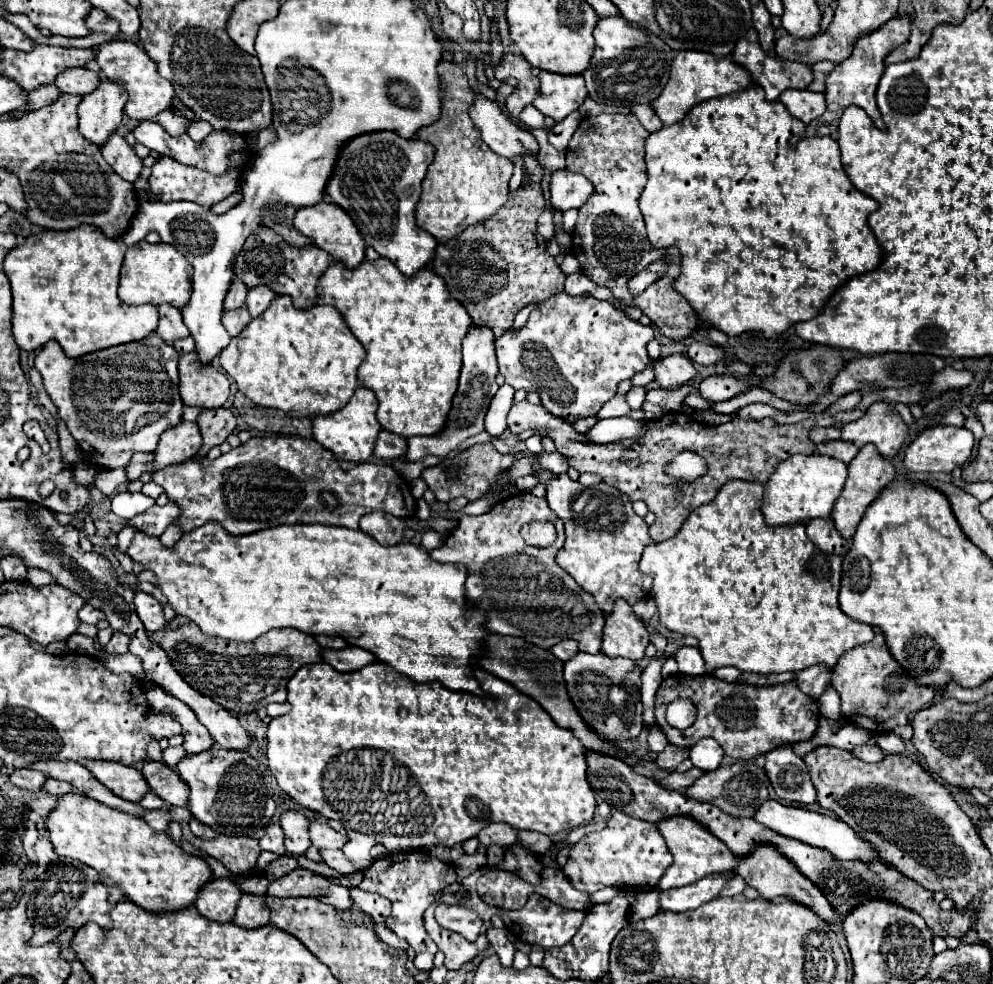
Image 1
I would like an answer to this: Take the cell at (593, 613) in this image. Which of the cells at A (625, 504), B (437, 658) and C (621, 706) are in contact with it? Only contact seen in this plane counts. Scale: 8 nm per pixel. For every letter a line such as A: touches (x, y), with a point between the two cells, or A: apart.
A: touches (563, 568)
B: touches (464, 586)
C: touches (589, 652)

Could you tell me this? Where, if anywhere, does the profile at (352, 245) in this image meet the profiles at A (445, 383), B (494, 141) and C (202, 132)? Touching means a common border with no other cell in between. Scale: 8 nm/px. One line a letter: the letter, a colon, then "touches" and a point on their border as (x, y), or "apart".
A: touches (345, 263)
B: apart
C: apart

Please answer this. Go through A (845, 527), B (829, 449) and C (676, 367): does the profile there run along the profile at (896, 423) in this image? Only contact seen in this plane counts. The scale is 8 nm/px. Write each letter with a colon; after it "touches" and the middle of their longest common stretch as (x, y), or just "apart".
A: touches (877, 450)
B: touches (849, 442)
C: apart

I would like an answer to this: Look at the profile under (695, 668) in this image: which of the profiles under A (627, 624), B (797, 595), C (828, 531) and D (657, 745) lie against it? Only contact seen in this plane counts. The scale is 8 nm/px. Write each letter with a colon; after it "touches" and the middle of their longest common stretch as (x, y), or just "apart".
A: apart
B: touches (703, 659)
C: apart
D: apart

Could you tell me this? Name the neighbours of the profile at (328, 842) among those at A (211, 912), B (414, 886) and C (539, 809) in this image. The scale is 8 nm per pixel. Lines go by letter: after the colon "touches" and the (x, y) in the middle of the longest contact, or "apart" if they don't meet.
A: apart
B: apart
C: touches (347, 842)

